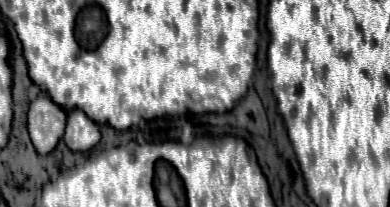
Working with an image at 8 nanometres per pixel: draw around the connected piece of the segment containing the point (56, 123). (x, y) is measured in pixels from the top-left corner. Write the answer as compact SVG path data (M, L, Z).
M46 93L38 95L30 103L28 131L40 155L48 155L58 145L58 141L64 135L66 119L66 111L60 105L56 105Z

